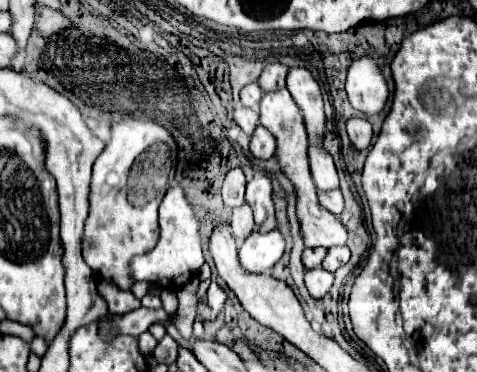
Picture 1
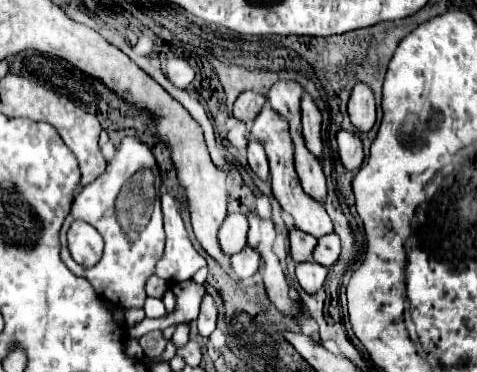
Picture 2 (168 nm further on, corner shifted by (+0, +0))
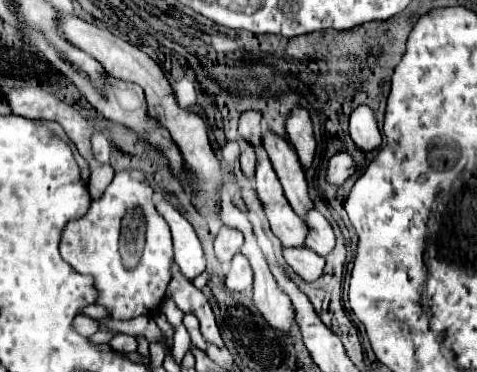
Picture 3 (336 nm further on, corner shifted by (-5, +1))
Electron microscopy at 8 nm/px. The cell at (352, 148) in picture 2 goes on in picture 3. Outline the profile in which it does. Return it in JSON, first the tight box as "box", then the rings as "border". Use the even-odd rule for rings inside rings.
{"box":[327,151,357,185],"border":[[[339,151],[329,159],[327,165],[327,183],[331,185],[341,185],[347,177],[351,177],[357,171],[357,161],[351,153],[347,151]]]}

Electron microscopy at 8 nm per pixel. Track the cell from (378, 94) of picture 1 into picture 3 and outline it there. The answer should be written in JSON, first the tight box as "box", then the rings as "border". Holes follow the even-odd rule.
{"box":[349,105,381,151],"border":[[[361,105],[353,111],[351,121],[349,121],[349,135],[361,151],[373,151],[381,145],[379,127],[377,127],[375,115],[369,107]]]}

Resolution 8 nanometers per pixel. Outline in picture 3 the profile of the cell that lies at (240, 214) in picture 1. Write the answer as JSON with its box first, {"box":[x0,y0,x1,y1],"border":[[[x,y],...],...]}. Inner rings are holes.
{"box":[215,227,243,263],"border":[[[221,227],[217,237],[215,237],[215,255],[219,263],[229,263],[235,253],[239,253],[243,245],[243,235],[237,229],[231,227]]]}

